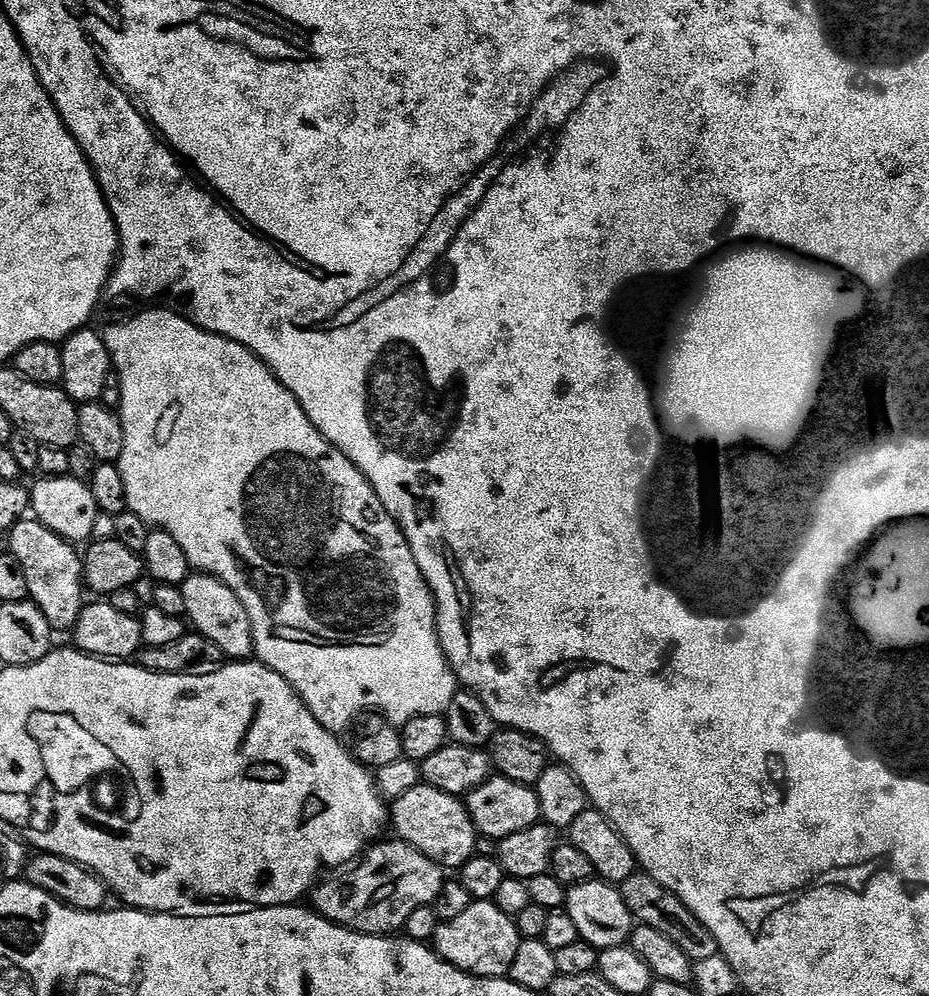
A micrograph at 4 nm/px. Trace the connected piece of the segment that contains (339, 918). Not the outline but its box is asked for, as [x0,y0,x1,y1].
[311,839,446,936]

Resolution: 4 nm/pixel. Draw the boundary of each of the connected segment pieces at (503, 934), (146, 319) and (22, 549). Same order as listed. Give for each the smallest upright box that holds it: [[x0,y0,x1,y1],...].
[[434,900,520,978],[102,306,458,733],[7,518,86,630]]

